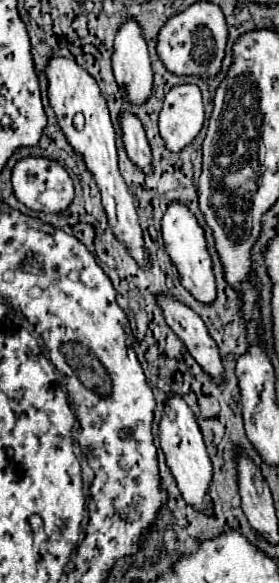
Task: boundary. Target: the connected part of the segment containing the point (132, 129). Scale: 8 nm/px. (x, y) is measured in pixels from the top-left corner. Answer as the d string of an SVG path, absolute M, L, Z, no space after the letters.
M121 115L121 127L123 127L123 143L127 149L129 159L141 169L141 173L151 175L153 173L153 155L151 147L147 143L143 125L133 115Z

